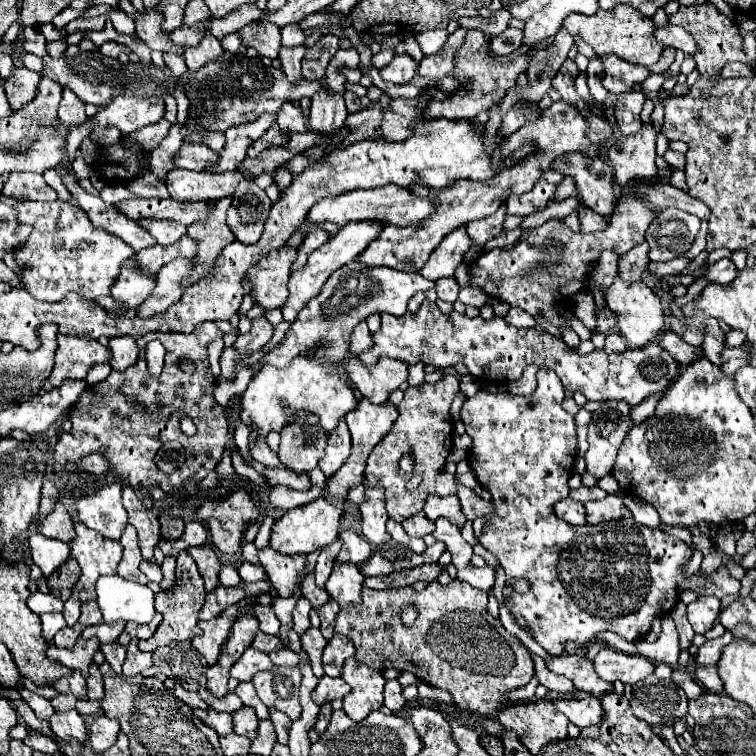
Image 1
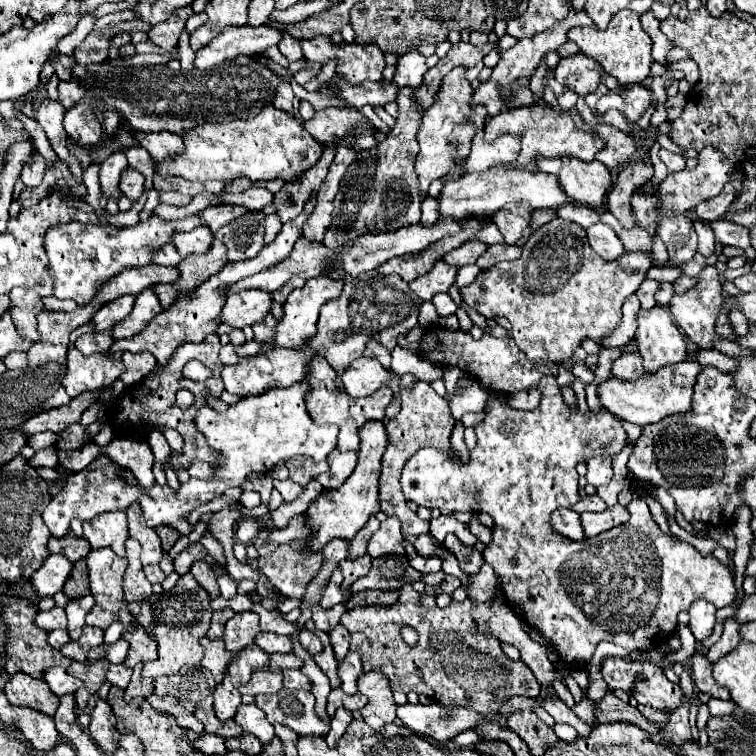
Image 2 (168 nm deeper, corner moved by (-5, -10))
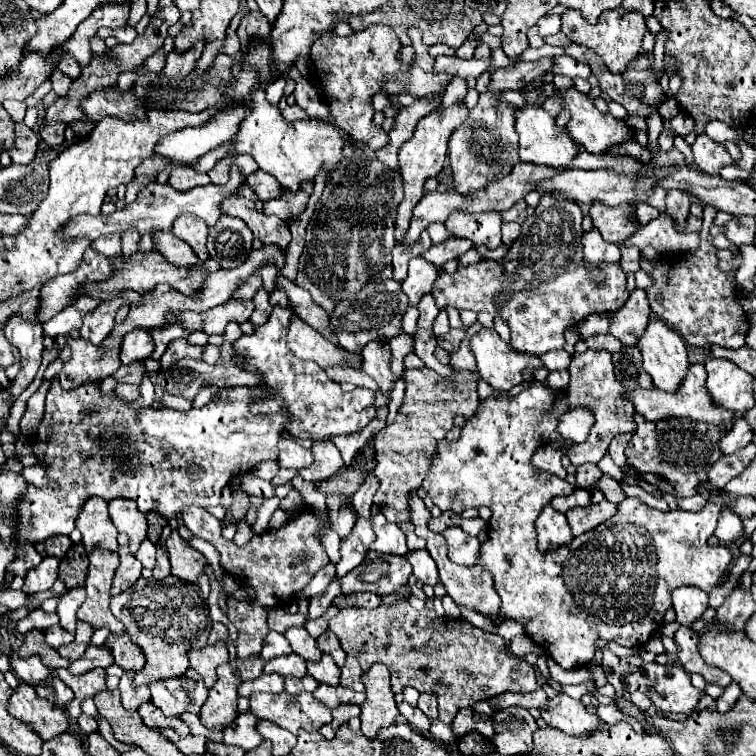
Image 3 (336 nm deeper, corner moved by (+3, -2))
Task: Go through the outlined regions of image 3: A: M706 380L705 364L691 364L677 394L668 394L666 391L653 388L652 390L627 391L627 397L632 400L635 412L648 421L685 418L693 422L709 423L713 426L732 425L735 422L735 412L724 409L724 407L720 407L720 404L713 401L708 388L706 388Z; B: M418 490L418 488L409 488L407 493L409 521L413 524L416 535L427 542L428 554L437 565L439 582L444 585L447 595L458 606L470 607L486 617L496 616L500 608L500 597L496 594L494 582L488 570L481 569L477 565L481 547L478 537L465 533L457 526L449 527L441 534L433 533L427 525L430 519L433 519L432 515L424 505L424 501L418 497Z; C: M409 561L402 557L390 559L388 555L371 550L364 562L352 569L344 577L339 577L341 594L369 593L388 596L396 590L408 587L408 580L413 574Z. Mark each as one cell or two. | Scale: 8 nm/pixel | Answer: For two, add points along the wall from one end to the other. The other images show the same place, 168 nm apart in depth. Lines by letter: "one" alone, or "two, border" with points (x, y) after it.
A: one
B: two, border (441, 533), (447, 556), (453, 562), (466, 566), (476, 565)
C: one

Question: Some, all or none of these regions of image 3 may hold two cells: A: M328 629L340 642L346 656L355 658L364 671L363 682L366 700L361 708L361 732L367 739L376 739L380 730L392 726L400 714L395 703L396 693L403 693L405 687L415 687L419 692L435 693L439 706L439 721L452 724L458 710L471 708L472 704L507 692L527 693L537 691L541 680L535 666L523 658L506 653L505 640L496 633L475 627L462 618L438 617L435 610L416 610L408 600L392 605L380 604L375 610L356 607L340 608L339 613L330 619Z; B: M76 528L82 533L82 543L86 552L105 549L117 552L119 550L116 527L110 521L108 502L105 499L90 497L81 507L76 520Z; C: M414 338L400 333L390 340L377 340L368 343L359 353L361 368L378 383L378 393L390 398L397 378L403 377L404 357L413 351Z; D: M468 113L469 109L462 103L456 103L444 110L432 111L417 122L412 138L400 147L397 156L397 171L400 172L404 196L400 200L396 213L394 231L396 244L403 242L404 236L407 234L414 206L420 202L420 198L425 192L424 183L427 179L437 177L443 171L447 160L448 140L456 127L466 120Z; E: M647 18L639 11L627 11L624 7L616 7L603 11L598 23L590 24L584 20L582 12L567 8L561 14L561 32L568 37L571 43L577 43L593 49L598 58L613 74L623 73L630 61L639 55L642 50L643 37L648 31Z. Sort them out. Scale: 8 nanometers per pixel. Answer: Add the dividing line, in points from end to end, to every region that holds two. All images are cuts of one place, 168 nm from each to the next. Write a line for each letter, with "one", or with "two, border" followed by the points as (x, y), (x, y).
A: two, border (364, 672), (375, 663), (384, 664), (389, 670), (390, 689), (394, 693)
B: one
C: two, border (387, 341), (390, 351), (390, 370), (396, 378)
D: one
E: one

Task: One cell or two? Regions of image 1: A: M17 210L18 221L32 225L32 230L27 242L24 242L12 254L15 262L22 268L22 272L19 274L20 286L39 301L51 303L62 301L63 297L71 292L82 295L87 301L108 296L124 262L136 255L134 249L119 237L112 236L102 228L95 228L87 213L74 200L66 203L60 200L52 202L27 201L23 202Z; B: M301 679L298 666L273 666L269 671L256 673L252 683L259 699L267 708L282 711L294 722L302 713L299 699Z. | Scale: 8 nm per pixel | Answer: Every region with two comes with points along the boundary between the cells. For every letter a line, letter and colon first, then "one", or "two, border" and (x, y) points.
A: one
B: one

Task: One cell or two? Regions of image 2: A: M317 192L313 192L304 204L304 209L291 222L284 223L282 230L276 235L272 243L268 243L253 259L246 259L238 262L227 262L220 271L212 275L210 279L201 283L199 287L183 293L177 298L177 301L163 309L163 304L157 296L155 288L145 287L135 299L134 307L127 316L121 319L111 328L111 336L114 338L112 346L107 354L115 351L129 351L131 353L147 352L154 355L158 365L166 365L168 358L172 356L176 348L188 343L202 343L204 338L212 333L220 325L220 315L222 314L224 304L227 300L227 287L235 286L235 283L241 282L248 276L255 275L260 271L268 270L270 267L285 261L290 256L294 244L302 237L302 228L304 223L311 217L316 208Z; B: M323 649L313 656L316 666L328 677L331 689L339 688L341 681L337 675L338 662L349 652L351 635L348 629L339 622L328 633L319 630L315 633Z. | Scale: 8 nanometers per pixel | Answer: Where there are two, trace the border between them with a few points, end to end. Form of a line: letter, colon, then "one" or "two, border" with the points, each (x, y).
A: two, border (163, 309), (142, 332), (131, 337), (122, 337), (115, 340)
B: two, border (328, 633), (333, 653), (338, 661)

